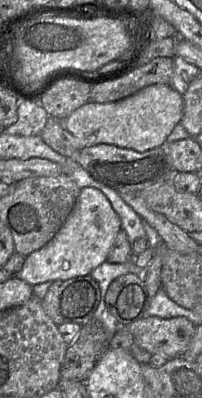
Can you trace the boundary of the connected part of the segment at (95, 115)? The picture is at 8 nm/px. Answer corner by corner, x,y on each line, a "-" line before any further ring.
154,84
117,102
87,102
63,120
65,129
78,141
78,149
98,144
145,152
164,146
183,116
183,96
168,84

